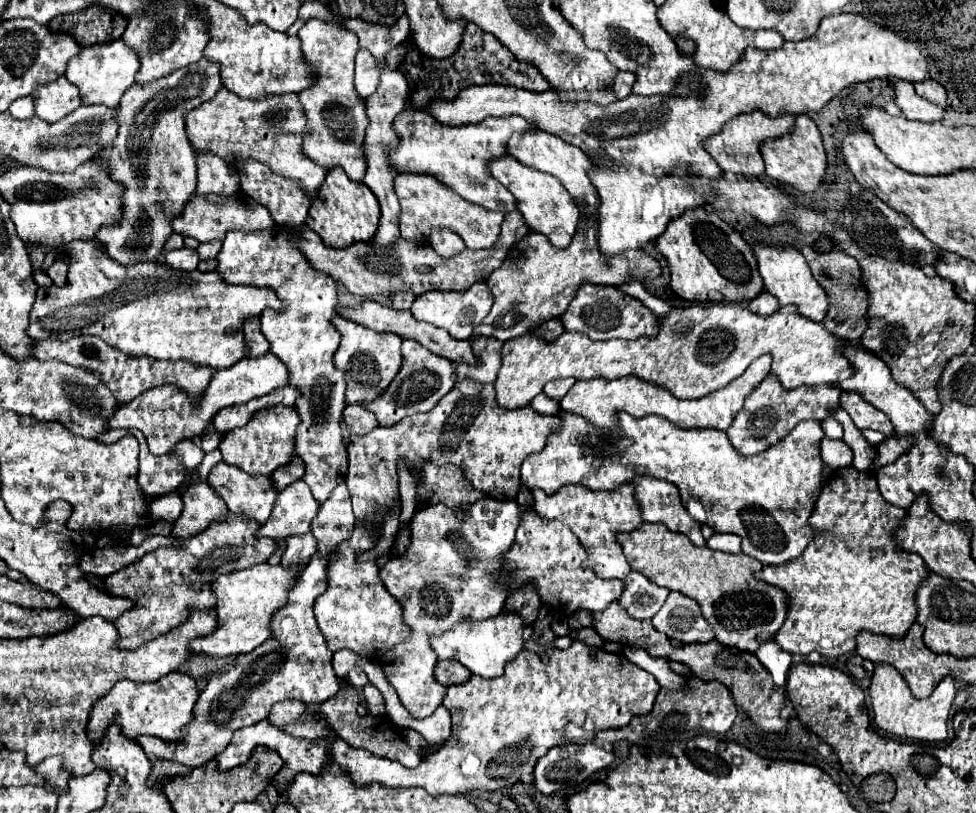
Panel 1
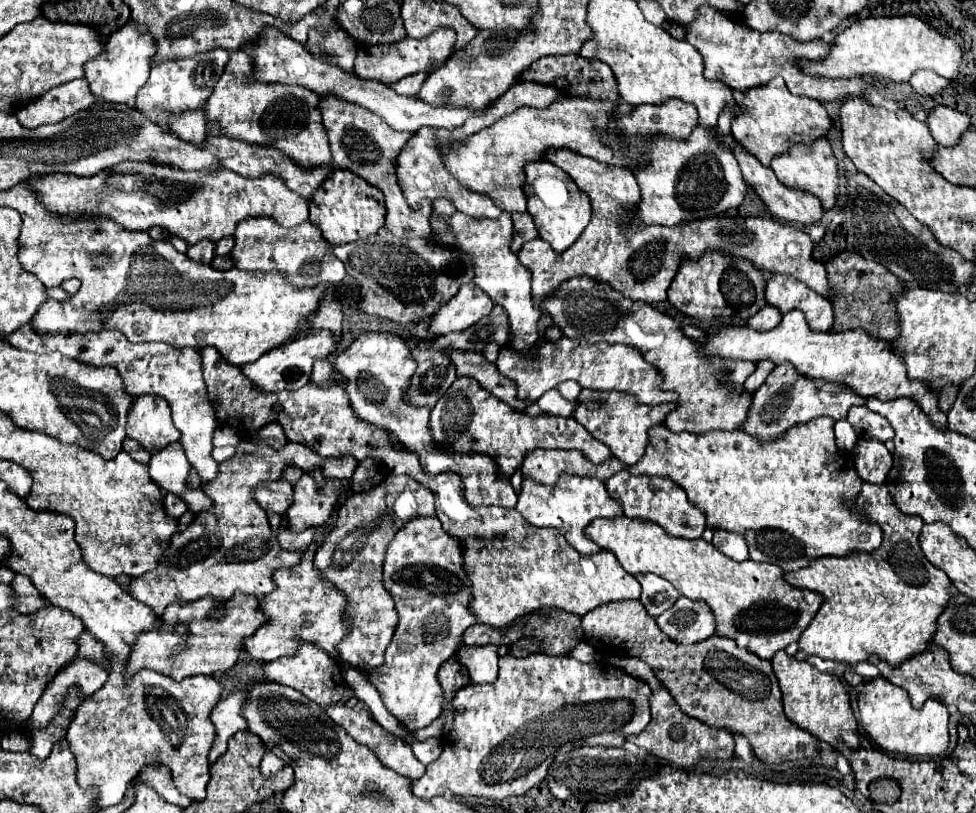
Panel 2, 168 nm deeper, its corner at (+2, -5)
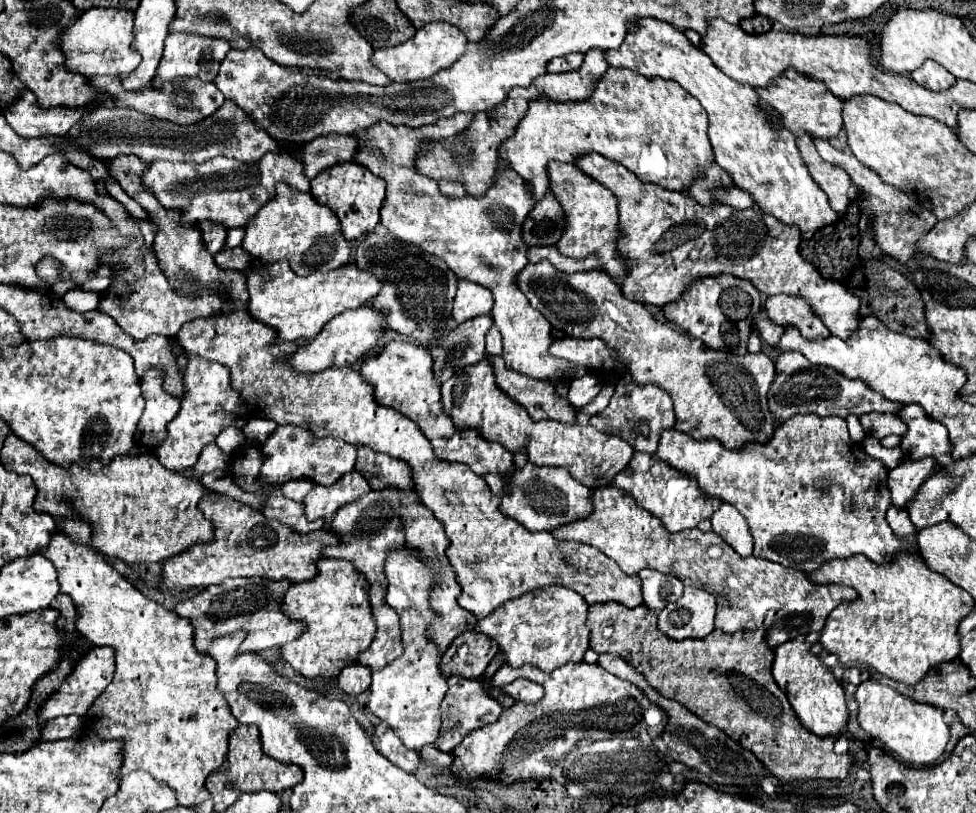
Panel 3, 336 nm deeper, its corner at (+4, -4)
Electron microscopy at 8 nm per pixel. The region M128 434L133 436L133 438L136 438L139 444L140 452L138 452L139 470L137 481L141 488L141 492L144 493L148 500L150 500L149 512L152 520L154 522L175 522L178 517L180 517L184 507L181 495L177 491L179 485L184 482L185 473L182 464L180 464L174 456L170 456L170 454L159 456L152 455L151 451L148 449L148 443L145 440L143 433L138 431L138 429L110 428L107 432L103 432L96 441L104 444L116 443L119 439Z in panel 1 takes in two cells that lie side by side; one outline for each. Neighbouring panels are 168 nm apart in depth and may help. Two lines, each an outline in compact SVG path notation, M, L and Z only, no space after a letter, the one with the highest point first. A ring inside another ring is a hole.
M110 428L107 432L103 432L96 441L104 444L116 443L128 434L136 438L139 444L137 481L146 498L153 500L165 496L165 493L177 490L184 482L185 473L182 464L170 454L152 455L143 433L138 429Z
M175 490L165 493L165 496L150 500L149 512L154 522L175 522L180 517L183 507L181 495Z

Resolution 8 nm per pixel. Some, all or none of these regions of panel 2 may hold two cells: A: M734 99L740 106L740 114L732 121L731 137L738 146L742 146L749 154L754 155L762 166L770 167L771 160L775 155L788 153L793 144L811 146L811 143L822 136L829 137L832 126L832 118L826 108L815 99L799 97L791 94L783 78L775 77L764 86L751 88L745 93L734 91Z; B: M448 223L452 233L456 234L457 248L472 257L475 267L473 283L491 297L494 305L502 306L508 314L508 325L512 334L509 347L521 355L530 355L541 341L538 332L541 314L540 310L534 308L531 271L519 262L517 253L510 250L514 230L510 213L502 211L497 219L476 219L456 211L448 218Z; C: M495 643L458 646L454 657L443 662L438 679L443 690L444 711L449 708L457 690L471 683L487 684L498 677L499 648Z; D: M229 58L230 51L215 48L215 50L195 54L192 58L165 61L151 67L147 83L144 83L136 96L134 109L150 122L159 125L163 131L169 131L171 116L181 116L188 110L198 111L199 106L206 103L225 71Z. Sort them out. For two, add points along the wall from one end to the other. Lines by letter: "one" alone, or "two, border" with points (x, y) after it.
A: one
B: one
C: two, border (454, 656), (465, 668), (470, 681)
D: one

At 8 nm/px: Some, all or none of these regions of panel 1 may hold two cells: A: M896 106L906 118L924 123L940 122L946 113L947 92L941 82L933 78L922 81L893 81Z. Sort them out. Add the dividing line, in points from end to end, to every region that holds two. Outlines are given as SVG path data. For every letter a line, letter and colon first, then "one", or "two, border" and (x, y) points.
A: two, border (913, 82), (914, 89), (921, 96), (944, 107)

